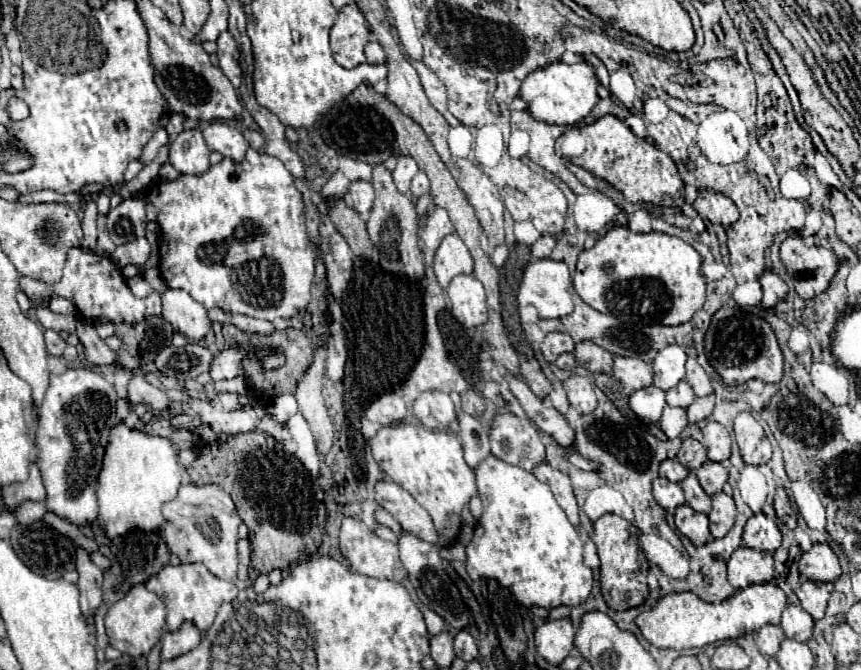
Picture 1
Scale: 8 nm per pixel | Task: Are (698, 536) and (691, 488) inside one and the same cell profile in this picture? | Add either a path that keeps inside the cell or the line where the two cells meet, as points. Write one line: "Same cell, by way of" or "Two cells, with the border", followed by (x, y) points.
Two cells, with the border (686, 504), (689, 505), (689, 507), (692, 507), (695, 511), (698, 511), (699, 513), (708, 514)

